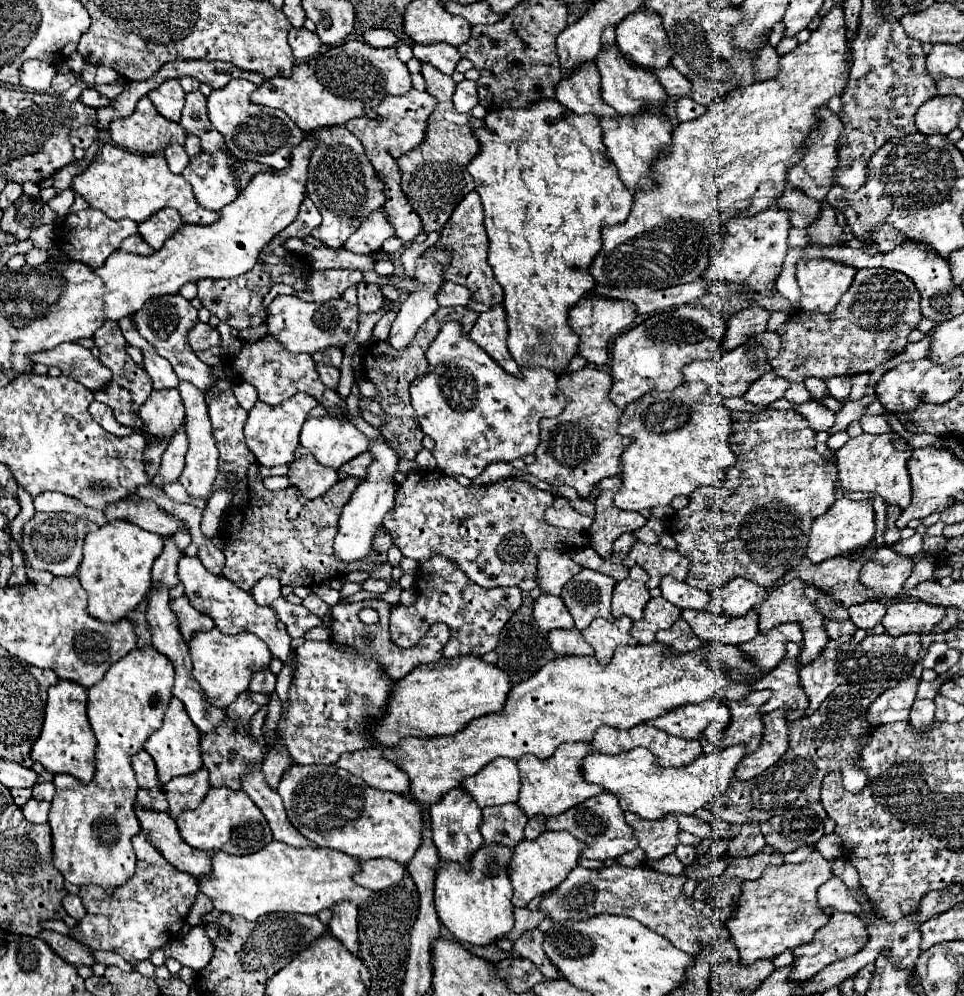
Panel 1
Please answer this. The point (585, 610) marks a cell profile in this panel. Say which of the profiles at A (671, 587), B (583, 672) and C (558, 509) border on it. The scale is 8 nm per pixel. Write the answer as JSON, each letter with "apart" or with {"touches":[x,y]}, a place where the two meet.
{"A":"apart","B":"apart","C":"apart"}

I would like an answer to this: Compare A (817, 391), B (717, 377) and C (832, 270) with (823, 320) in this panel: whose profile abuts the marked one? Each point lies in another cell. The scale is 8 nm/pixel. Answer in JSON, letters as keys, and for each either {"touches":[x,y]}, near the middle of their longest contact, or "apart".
{"A":{"touches":[814,376]},"B":{"touches":[779,352]},"C":{"touches":[838,301]}}

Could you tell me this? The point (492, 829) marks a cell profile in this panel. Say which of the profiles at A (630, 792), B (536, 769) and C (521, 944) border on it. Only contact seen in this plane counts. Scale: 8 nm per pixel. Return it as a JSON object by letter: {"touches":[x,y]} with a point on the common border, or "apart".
{"A":"apart","B":{"touches":[522,809]},"C":"apart"}

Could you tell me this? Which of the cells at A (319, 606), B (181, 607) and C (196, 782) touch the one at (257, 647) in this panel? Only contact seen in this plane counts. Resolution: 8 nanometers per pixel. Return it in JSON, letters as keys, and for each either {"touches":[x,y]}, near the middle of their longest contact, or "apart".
{"A":"apart","B":{"touches":[200,631]},"C":"apart"}

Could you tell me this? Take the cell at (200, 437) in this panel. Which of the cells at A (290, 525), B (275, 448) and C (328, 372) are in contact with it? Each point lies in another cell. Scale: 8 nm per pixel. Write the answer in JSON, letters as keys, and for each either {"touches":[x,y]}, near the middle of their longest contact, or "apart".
{"A":{"touches":[214,442]},"B":"apart","C":"apart"}

